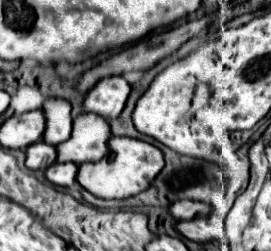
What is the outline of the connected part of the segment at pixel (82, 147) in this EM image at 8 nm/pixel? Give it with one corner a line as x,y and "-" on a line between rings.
80,112
72,122
72,136
56,146
58,162
96,162
108,154
110,126
92,112

